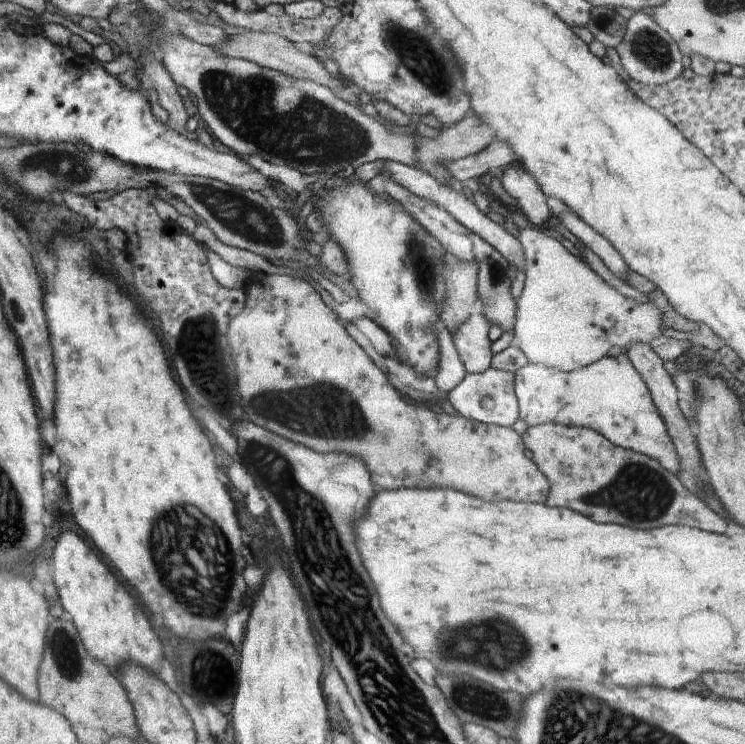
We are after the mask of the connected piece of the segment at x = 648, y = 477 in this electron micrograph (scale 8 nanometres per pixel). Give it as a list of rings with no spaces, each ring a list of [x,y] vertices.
[[[544,423],[528,427],[528,430],[523,432],[521,437],[523,438],[525,447],[532,452],[533,463],[536,464],[540,472],[548,479],[550,490],[545,502],[548,507],[564,508],[566,506],[570,510],[579,512],[588,518],[592,518],[594,522],[616,522],[616,524],[624,524],[624,526],[630,526],[630,528],[644,528],[644,530],[646,530],[646,528],[660,528],[660,526],[666,525],[682,525],[716,534],[725,533],[728,521],[719,514],[716,514],[711,508],[708,508],[705,502],[698,495],[690,492],[674,473],[668,472],[665,468],[662,468],[662,465],[656,459],[630,449],[614,446],[599,432],[590,430],[590,427],[562,426],[560,423]]]

